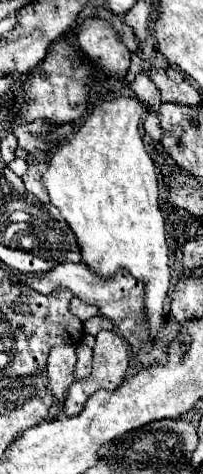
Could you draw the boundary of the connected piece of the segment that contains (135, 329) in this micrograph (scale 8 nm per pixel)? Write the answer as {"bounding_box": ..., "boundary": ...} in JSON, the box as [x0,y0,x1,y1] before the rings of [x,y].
{"bounding_box":[17,263,169,369],"boundary":[[[61,263],[59,267],[51,269],[49,273],[41,275],[41,277],[37,277],[37,275],[17,275],[17,277],[21,279],[21,283],[27,283],[29,287],[33,287],[35,291],[41,291],[41,293],[51,293],[51,291],[63,289],[63,287],[71,289],[75,297],[83,299],[85,303],[97,305],[101,315],[115,323],[115,327],[119,329],[119,335],[131,345],[131,349],[137,355],[137,359],[141,361],[143,369],[165,363],[169,341],[167,339],[149,339],[149,323],[147,323],[147,317],[141,307],[141,303],[145,299],[145,283],[141,283],[127,271],[117,271],[117,275],[113,275],[109,279],[101,279],[101,275],[93,275],[93,271],[89,271],[89,267],[83,267],[83,263],[79,263],[79,265]]]}

